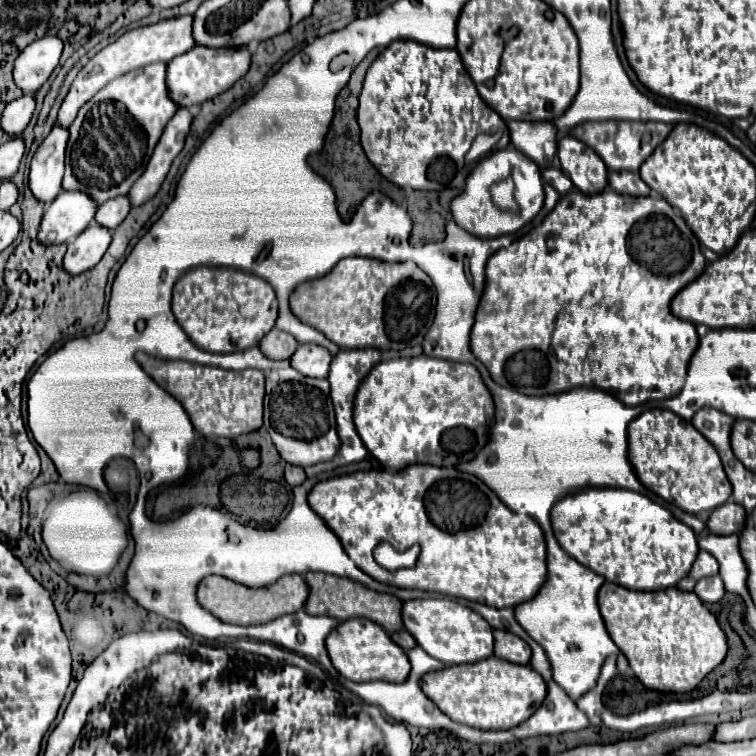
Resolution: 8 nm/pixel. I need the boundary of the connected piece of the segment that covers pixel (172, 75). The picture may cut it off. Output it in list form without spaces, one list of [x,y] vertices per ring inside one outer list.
[[[192,47],[192,51],[172,59],[168,63],[168,91],[172,99],[180,107],[192,107],[196,103],[204,103],[206,99],[212,99],[224,91],[228,91],[238,79],[242,79],[248,69],[250,69],[252,53],[248,47],[222,47],[222,49],[212,49],[212,47]]]

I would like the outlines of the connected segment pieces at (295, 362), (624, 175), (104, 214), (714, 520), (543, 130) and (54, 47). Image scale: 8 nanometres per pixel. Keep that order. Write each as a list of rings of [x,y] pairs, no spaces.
[[[312,343],[298,345],[296,353],[290,357],[292,367],[308,377],[326,377],[330,369],[330,361],[332,355],[324,347]]]
[[[632,171],[610,173],[608,185],[612,191],[622,193],[622,195],[648,195],[650,193],[648,185],[640,179],[640,175],[632,173]]]
[[[118,195],[116,199],[110,199],[110,201],[102,203],[98,207],[94,219],[96,219],[96,223],[114,231],[122,223],[122,219],[128,215],[128,211],[130,211],[128,195]]]
[[[724,503],[722,507],[714,509],[708,519],[708,529],[716,535],[732,535],[744,529],[746,511],[736,503]]]
[[[510,121],[510,141],[512,145],[528,155],[540,169],[550,167],[556,157],[558,131],[550,121]]]
[[[46,35],[30,43],[16,59],[14,83],[24,93],[36,93],[58,67],[64,41],[58,35]]]

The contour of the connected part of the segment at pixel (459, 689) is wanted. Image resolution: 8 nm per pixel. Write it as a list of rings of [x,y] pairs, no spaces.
[[[488,657],[468,665],[450,665],[442,671],[426,673],[420,679],[420,687],[450,719],[484,731],[518,727],[546,699],[546,683],[542,675],[538,675],[530,665],[508,663],[498,657]]]

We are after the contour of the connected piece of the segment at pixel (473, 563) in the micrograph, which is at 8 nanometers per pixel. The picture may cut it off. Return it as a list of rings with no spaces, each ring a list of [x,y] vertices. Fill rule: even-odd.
[[[410,465],[400,473],[378,469],[356,471],[352,475],[320,481],[310,491],[308,503],[340,537],[350,559],[376,581],[404,589],[438,591],[498,609],[516,607],[534,599],[546,583],[546,541],[540,525],[528,515],[512,513],[478,477],[460,473],[456,467]],[[380,542],[388,542],[397,550],[406,550],[414,543],[420,543],[422,553],[418,565],[394,573],[384,571],[376,561],[372,561],[372,549]]]

